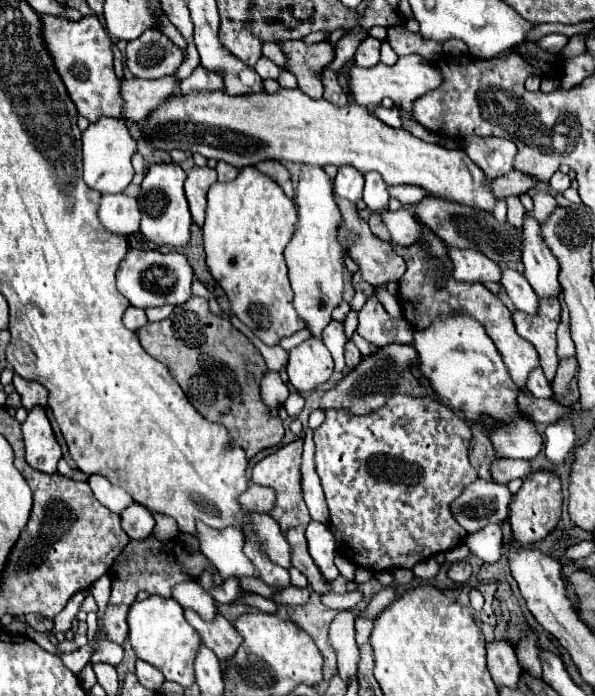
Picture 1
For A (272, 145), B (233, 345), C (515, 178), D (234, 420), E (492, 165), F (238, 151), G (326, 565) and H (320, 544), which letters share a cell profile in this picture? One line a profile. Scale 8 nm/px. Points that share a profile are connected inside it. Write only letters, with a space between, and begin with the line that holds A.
A F
B D
C
E
G H

